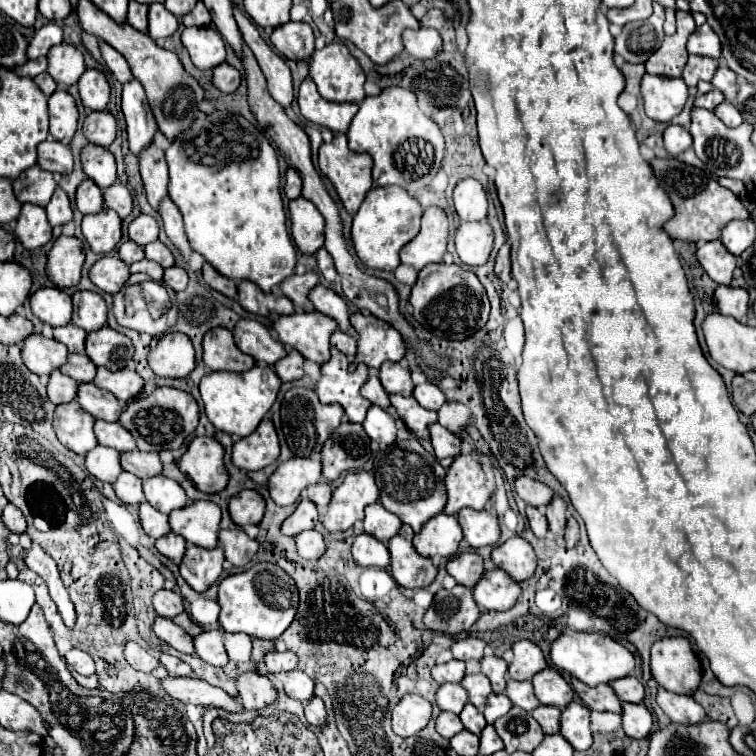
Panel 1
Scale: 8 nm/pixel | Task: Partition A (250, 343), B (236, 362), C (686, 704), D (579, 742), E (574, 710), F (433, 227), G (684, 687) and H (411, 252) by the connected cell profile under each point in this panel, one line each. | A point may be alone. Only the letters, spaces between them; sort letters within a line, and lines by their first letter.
A
B
C
D E
F H
G

